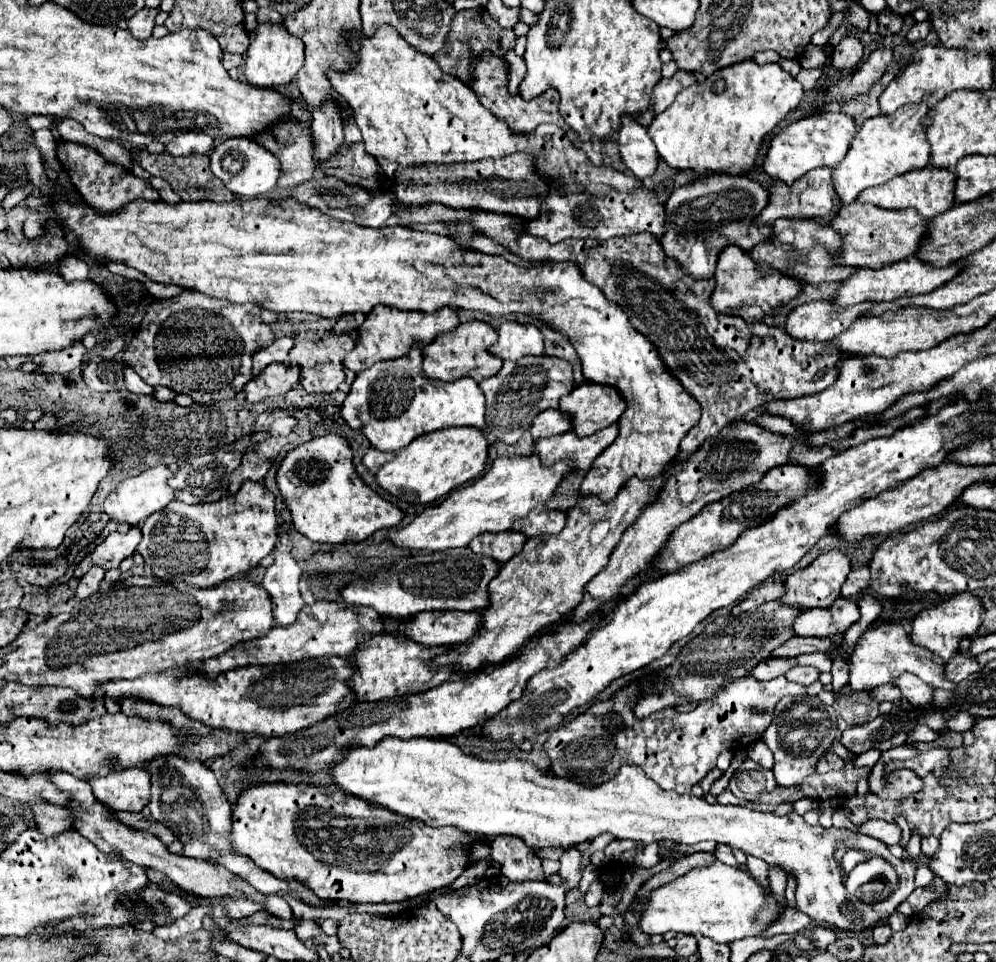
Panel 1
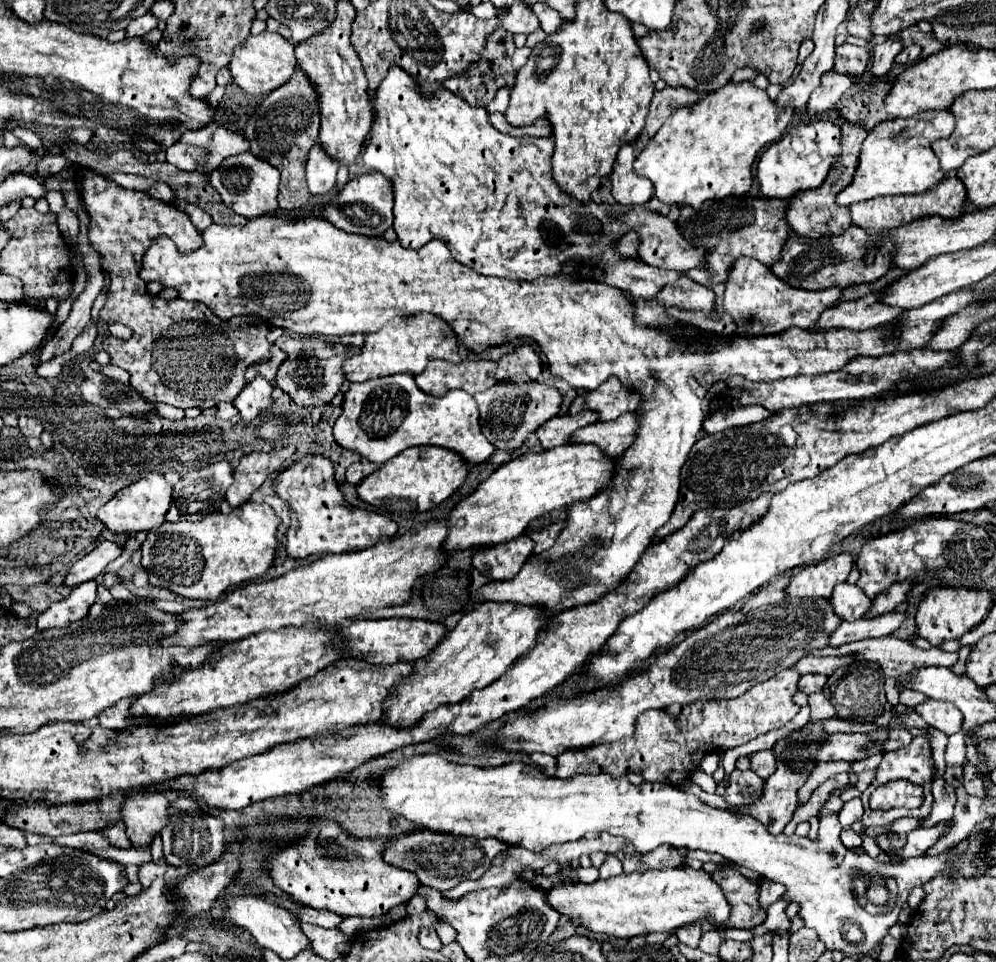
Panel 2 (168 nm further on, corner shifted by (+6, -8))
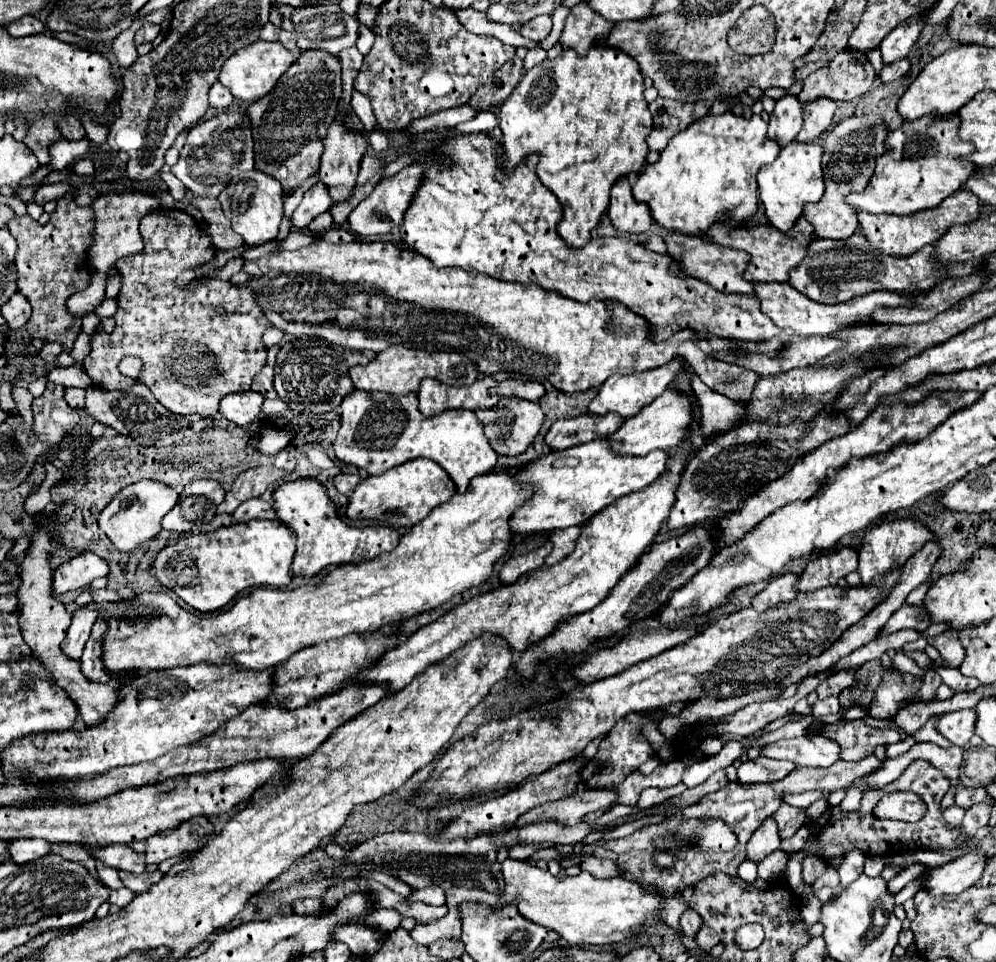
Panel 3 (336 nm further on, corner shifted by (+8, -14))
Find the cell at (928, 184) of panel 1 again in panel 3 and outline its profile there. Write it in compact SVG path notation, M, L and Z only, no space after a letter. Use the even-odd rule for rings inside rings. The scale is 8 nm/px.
M960 189L952 193L940 207L934 207L932 211L920 211L916 215L872 215L872 213L858 213L858 223L862 229L862 235L868 239L872 249L886 253L886 255L910 255L912 251L918 251L924 245L934 243L940 239L940 235L956 225L956 223L968 223L978 219L980 215L980 201L976 195L972 195L966 189Z

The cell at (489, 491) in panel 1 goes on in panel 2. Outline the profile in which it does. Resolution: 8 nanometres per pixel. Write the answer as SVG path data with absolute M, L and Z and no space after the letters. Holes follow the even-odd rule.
M570 443L542 453L526 453L498 467L478 489L464 497L450 513L450 533L446 549L468 549L510 541L528 527L530 521L554 509L566 509L574 503L588 503L594 495L614 489L618 461L604 455L592 443Z

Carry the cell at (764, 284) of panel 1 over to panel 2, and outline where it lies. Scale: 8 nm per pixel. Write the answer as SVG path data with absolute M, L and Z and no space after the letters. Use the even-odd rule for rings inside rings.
M740 257L726 281L724 291L724 309L738 321L740 335L774 335L782 333L790 327L804 327L810 329L816 325L818 317L830 309L832 305L840 303L842 291L840 289L824 289L824 291L804 291L798 287L788 285L786 281L778 279L770 267L762 265L752 257Z

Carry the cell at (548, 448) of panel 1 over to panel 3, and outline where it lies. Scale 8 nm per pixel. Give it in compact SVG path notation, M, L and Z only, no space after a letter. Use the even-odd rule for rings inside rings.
M668 387L660 397L656 397L650 405L642 407L638 415L632 419L626 419L612 435L606 437L610 451L618 455L648 455L654 449L672 449L680 439L684 437L684 431L688 431L688 419L692 419L692 405L688 399L676 391L674 387Z

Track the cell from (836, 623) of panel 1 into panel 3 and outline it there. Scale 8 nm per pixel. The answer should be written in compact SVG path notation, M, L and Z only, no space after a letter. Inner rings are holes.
M904 603L884 625L884 629L880 629L878 637L890 635L894 631L900 629L914 629L914 631L924 631L928 627L928 615L924 615L924 607L922 605L908 605Z

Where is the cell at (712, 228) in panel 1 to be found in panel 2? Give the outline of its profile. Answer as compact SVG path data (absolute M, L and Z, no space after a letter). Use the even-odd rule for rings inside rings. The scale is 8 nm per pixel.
M726 197L720 201L708 201L700 211L682 207L678 229L686 241L692 245L706 247L710 253L706 257L708 271L714 271L712 281L726 281L728 271L734 261L742 255L762 261L766 267L772 267L780 259L780 251L790 235L790 225L786 221L788 201L774 199L756 199L756 197Z

